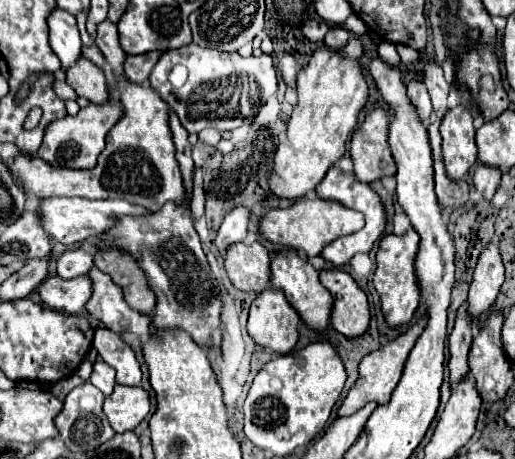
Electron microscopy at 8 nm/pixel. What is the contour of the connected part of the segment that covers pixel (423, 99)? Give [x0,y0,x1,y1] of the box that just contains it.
[407,78,431,120]

